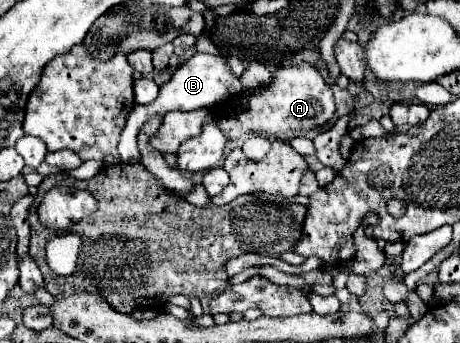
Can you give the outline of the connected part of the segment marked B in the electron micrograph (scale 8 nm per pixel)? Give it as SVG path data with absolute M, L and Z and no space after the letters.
M194 53L192 57L188 57L170 77L168 83L164 83L160 87L158 97L150 103L150 105L134 105L134 109L128 115L128 123L122 131L120 143L118 143L118 151L122 155L124 163L138 163L138 143L136 143L136 135L142 129L142 125L152 119L152 117L164 117L170 111L194 111L194 109L202 109L202 107L212 107L212 105L220 105L222 101L238 95L242 91L242 85L238 81L238 77L230 71L230 67L226 65L224 57L220 55L206 55L206 53Z

